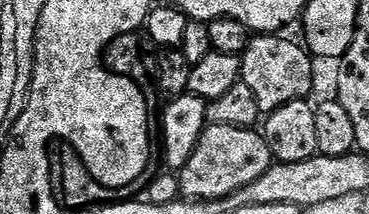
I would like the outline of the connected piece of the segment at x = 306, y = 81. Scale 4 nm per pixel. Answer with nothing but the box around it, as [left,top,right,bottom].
[241,34,315,114]

